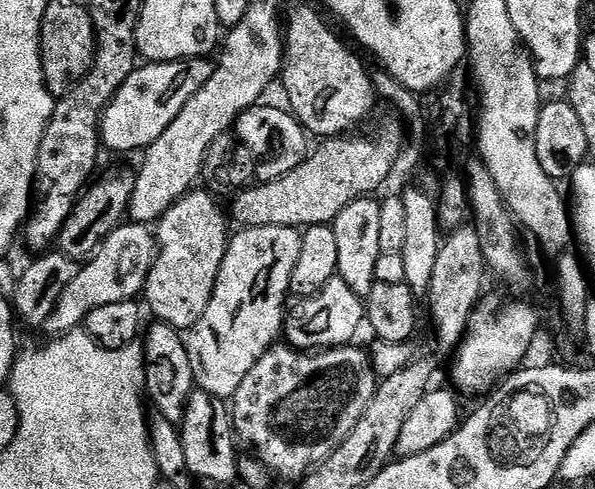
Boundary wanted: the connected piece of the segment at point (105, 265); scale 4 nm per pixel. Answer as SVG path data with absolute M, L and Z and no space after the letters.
M124 222L107 234L106 241L103 242L95 254L80 266L79 272L69 281L65 293L57 301L57 305L46 321L43 322L42 330L48 331L48 336L58 337L67 334L69 331L82 328L86 317L93 313L93 309L98 309L100 305L113 305L116 301L138 300L143 293L143 287L147 284L147 277L155 264L157 254L157 235L146 223Z

